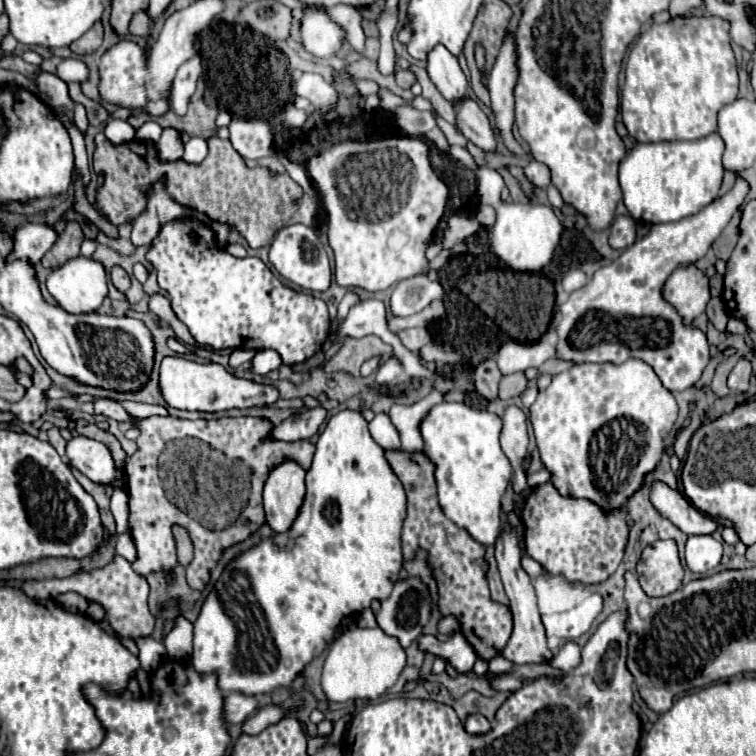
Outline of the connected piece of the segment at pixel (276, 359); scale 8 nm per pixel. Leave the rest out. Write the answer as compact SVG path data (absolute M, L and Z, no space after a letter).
M264 349L264 351L258 351L256 357L252 359L252 371L258 373L258 375L268 375L270 371L278 369L282 365L282 359L276 351L272 349Z

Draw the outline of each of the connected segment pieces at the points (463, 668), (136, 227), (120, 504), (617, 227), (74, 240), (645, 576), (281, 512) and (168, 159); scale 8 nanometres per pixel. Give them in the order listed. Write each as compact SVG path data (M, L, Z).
M454 633L446 643L438 641L432 635L422 635L418 639L418 645L420 645L420 649L424 649L428 653L446 659L456 669L456 673L460 673L460 675L470 673L476 659L478 659L476 653L472 651L472 645L464 639L462 633Z
M160 179L160 183L152 185L146 209L132 221L132 245L134 247L150 245L152 239L158 235L162 223L166 223L170 219L190 217L190 215L192 215L192 211L188 207L176 203L168 195L168 189L164 187L164 179Z
M118 491L112 495L112 515L116 519L116 537L128 533L128 495L126 491Z
M620 215L610 227L610 247L612 249L626 249L636 241L636 223L630 215Z
M70 221L66 225L66 229L62 231L62 235L58 235L58 241L52 245L52 249L44 255L42 265L44 267L60 267L68 259L78 257L82 239L84 239L84 235L82 235L80 225L76 221Z
M656 541L648 545L638 561L638 579L648 597L664 597L682 585L684 567L678 559L674 541Z
M294 459L276 465L264 483L266 523L276 533L288 531L304 501L304 469Z
M166 127L162 131L162 137L156 141L156 151L164 163L176 163L176 159L182 159L184 145L180 139L180 131L174 127Z

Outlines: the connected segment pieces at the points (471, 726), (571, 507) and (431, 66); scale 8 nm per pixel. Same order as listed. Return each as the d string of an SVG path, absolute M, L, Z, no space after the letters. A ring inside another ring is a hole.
M474 713L474 715L468 715L468 719L464 721L464 729L468 733L474 733L474 735L480 735L480 733L486 733L490 729L490 723L486 717L482 717L480 713Z
M552 483L536 487L522 509L524 523L524 553L536 559L546 575L562 575L570 583L596 585L606 581L624 557L628 539L624 511L604 515L588 499L562 497Z
M436 45L428 53L428 63L426 63L428 75L436 89L442 93L442 97L450 103L460 103L466 97L468 81L458 65L458 59L442 45Z

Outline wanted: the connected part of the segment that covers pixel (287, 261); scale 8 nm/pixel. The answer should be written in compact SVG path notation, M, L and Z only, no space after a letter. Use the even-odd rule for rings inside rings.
M300 223L282 227L270 245L270 263L276 267L276 271L282 277L290 279L292 283L296 283L308 291L326 291L330 287L332 273L330 273L328 255L312 227L306 227Z

